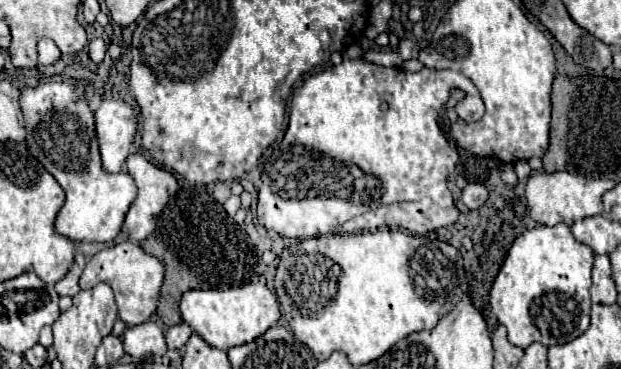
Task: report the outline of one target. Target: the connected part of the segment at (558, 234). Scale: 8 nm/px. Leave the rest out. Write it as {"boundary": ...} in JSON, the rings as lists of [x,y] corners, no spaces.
{"boundary":[[[558,223],[554,227],[538,225],[518,235],[490,291],[492,313],[508,329],[508,341],[526,349],[534,341],[546,347],[552,347],[552,345],[562,345],[562,343],[568,343],[580,337],[590,327],[592,265],[594,265],[594,251],[588,245],[576,241],[566,223]]]}

